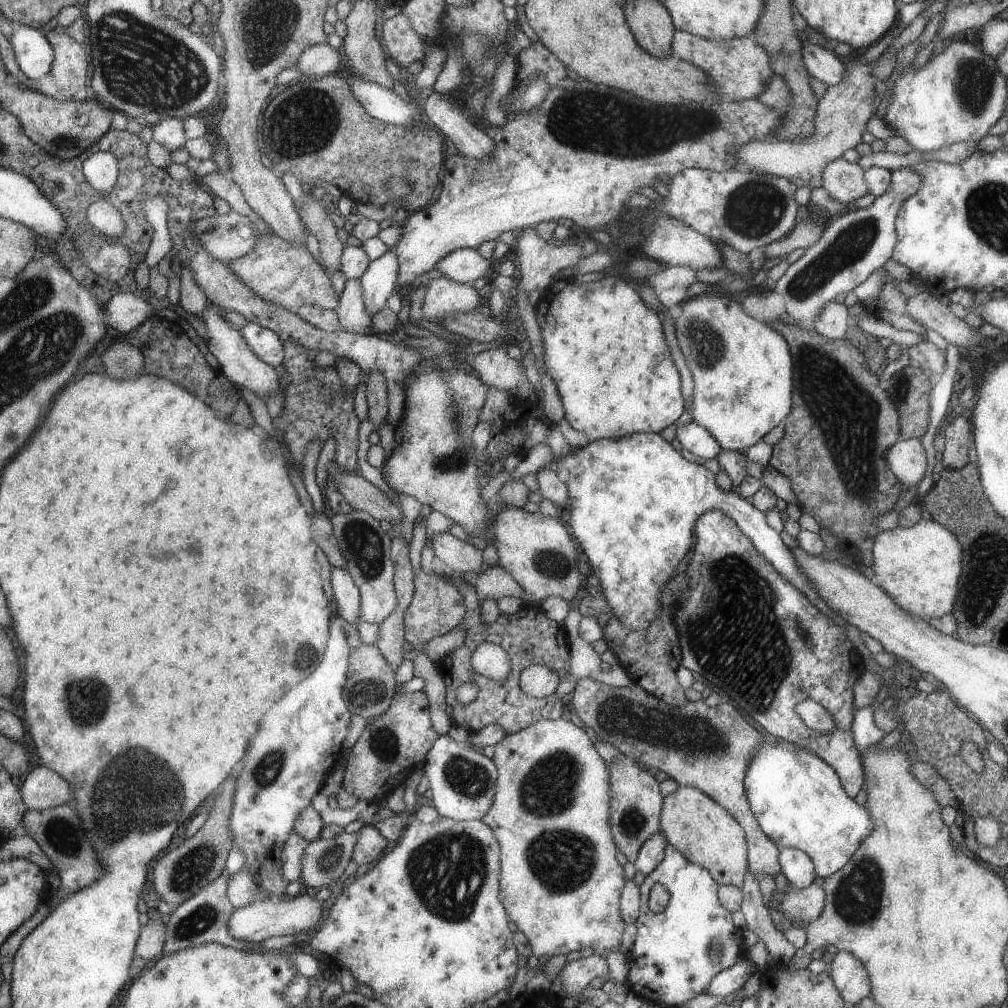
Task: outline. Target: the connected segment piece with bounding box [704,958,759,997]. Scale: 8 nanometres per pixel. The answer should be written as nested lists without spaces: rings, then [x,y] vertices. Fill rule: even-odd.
[[[745,958],[736,961],[730,968],[716,974],[704,993],[728,996],[740,989],[756,971],[759,971],[758,966],[753,965],[750,960]]]

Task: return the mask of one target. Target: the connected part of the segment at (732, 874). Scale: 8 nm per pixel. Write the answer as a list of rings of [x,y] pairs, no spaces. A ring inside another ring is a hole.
[[[678,787],[664,798],[663,816],[659,823],[668,842],[693,863],[711,871],[717,883],[742,888],[750,847],[744,838],[744,826],[722,804],[694,787]]]

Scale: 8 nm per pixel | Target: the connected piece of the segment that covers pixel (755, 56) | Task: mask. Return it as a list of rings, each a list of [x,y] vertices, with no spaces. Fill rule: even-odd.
[[[676,30],[671,42],[671,52],[675,58],[700,67],[715,82],[715,89],[722,99],[756,99],[767,89],[774,77],[768,50],[756,42],[752,35],[734,37],[730,41],[711,41]]]

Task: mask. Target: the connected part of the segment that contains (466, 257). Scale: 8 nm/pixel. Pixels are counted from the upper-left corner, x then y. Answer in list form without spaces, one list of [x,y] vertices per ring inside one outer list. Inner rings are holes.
[[[459,248],[448,256],[441,258],[436,266],[439,273],[459,283],[473,283],[484,278],[494,259],[483,257],[478,249]]]

